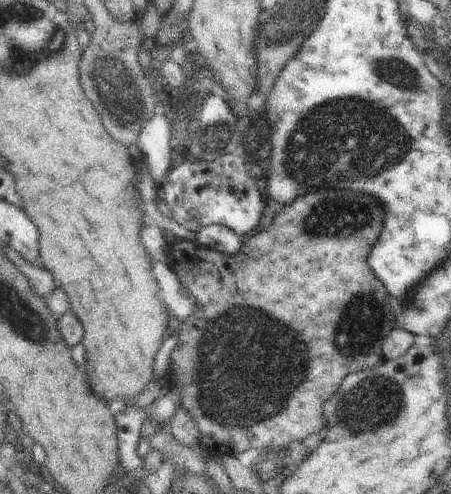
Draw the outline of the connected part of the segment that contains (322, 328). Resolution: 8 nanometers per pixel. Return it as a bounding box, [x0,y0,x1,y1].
[166,190,397,456]

